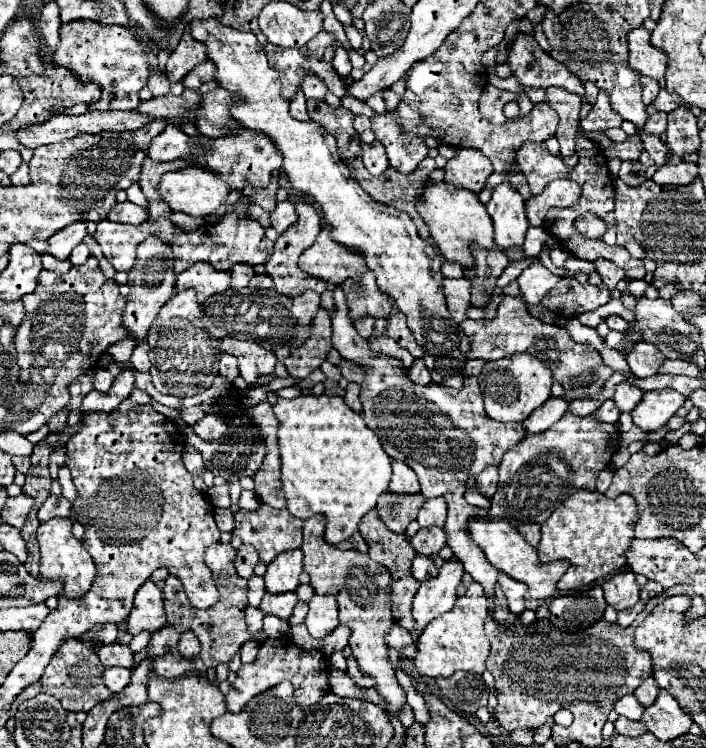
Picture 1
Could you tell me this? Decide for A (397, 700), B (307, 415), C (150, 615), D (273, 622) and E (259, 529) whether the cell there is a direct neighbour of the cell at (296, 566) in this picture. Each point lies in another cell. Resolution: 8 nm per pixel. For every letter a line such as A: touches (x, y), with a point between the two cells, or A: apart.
A: touches (302, 559)
B: apart
C: apart
D: apart
E: touches (280, 553)

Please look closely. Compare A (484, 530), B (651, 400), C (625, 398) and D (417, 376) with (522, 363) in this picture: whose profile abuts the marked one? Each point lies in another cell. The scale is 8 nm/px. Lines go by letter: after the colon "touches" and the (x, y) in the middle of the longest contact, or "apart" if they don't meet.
A: apart
B: apart
C: apart
D: apart

